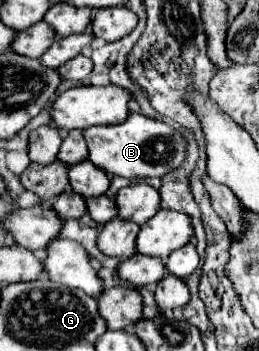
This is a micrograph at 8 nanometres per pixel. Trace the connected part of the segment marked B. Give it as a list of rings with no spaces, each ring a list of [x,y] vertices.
[[[129,113],[129,117],[119,125],[101,125],[85,129],[83,135],[89,147],[89,161],[93,161],[109,175],[119,175],[127,179],[163,177],[179,169],[187,157],[187,139],[183,133],[175,131],[163,121],[149,119],[139,113]]]

